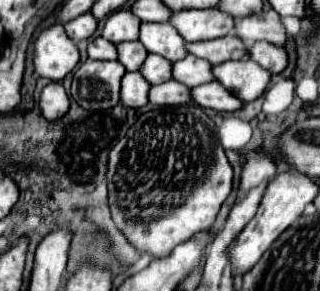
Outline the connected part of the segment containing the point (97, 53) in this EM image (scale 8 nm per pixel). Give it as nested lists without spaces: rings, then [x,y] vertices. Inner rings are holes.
[[[96,37],[94,41],[90,41],[86,51],[88,51],[90,59],[116,59],[114,45],[110,41],[106,41],[104,37]]]

